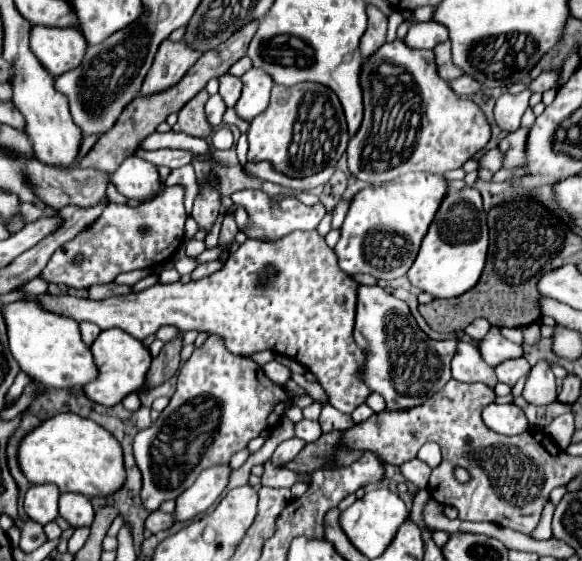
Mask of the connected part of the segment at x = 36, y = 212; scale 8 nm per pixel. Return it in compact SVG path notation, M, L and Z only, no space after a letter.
M23 203L21 205L21 217L23 217L23 223L33 223L33 221L39 221L41 217L53 217L57 211L55 209L49 209L49 205L45 205L43 209L33 205L33 203Z

